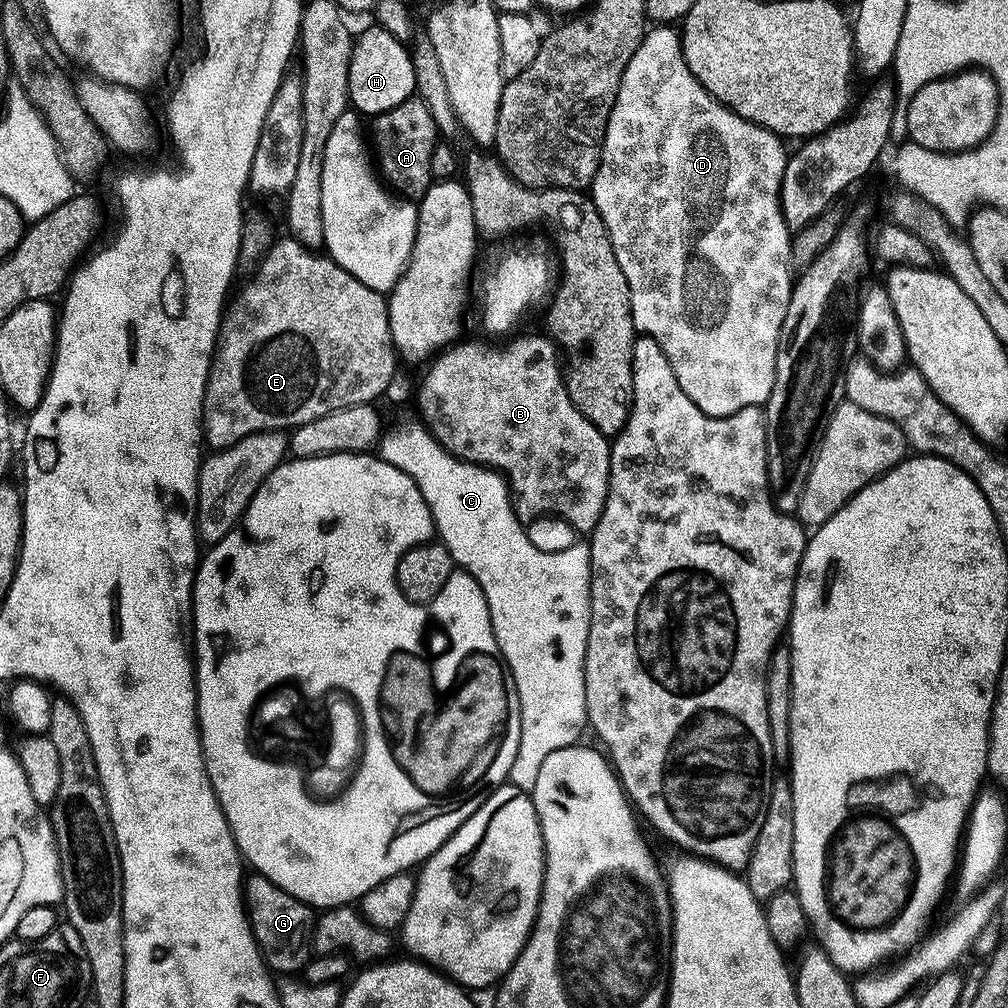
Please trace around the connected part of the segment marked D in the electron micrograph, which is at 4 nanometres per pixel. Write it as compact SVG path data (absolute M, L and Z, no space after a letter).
M656 26L647 33L641 48L634 54L633 61L626 67L621 93L618 94L617 105L609 114L609 118L610 126L606 130L602 162L590 189L590 199L596 203L602 222L606 222L614 254L618 254L618 266L622 266L626 282L630 282L632 317L637 333L641 337L653 340L664 351L678 378L678 386L682 386L690 402L694 402L694 406L698 406L698 410L702 410L708 416L726 418L747 408L767 405L774 390L780 335L786 322L786 314L790 310L794 287L794 233L788 227L780 205L780 191L790 159L790 152L784 149L785 141L770 130L734 114L704 89L702 82L698 82L698 78L690 74L690 66L686 66L684 57L681 33L672 26Z

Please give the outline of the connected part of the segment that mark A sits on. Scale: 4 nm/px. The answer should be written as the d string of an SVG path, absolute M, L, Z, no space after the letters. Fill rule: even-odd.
M413 98L407 100L402 106L375 117L373 124L376 125L370 128L370 140L374 145L379 175L401 197L413 202L423 200L424 195L432 189L434 183L431 162L438 143L438 136L436 136L438 125L433 109L428 109L420 98ZM378 159L380 159L380 164Z

